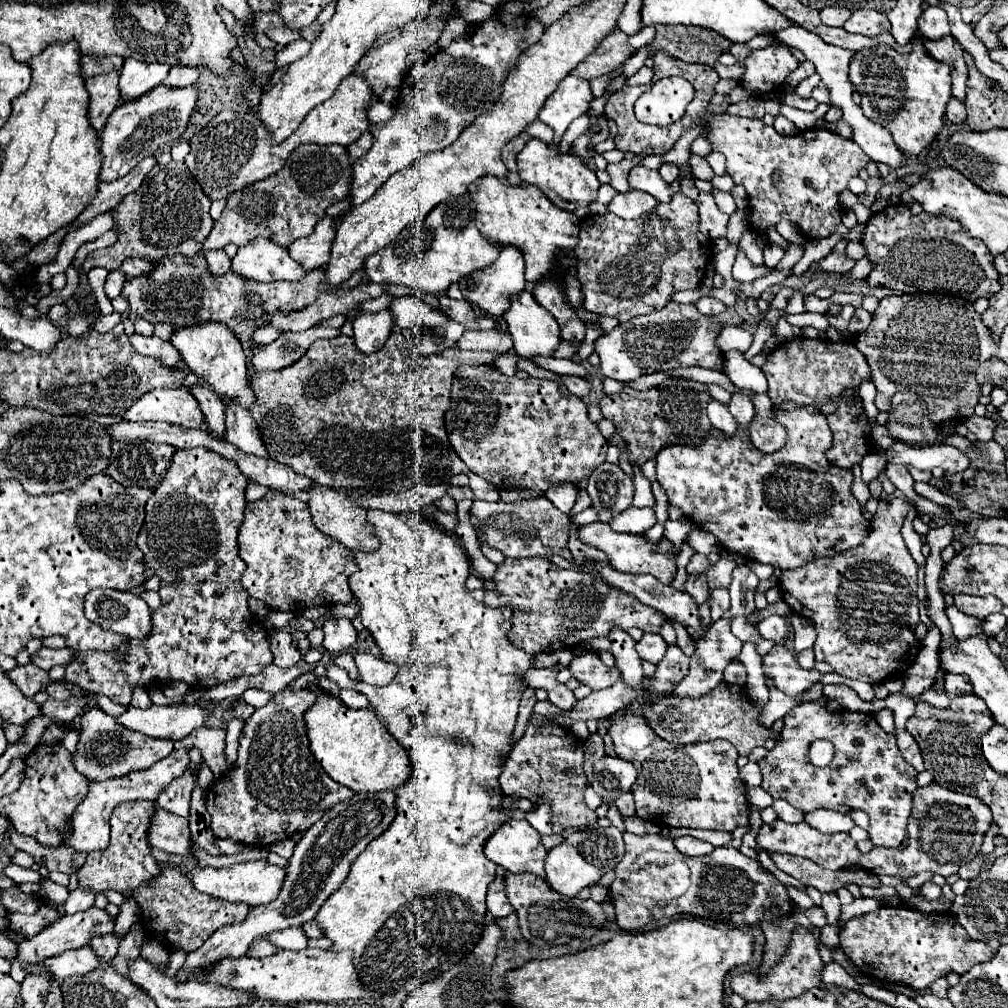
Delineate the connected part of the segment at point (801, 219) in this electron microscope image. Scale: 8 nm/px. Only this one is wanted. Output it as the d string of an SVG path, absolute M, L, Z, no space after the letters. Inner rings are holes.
M723 113L723 115L709 117L703 135L709 135L711 147L725 155L727 173L731 175L731 179L745 187L749 197L749 211L751 211L749 229L755 231L757 235L767 235L767 231L773 229L781 219L787 219L793 225L797 225L807 239L823 239L833 235L843 215L839 193L843 193L847 189L849 179L855 177L869 163L869 157L861 151L861 147L857 147L853 141L845 141L833 135L827 129L807 129L803 133L783 137L777 135L773 127L767 127L759 119L743 119L743 117ZM773 175L779 175L779 179L775 181Z

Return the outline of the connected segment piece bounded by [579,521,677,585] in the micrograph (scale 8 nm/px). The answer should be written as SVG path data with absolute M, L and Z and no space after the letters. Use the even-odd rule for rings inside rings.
M597 521L597 523L581 527L579 535L581 535L581 541L605 551L611 567L617 569L617 571L623 571L623 573L647 573L647 575L653 575L655 579L659 579L663 585L671 585L671 581L675 577L675 555L677 555L677 549L661 553L657 543L645 541L643 533L637 533L637 535L615 533L607 523L599 523Z

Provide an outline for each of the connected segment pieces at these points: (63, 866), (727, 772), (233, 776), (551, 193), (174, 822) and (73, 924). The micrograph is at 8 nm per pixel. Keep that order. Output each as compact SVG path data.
M13 825L7 829L7 833L9 833L11 845L15 845L21 851L27 851L39 867L47 867L49 871L61 871L61 873L67 873L67 875L77 871L77 867L73 865L73 855L77 851L73 847L69 847L69 845L51 847L51 849L49 847L41 847L35 839L19 835Z
M629 715L609 729L609 735L613 737L615 753L619 759L629 761L637 767L639 777L633 785L633 797L635 797L635 815L641 819L647 819L655 825L665 827L693 827L693 829L713 829L713 831L733 831L739 825L747 825L747 795L745 785L739 779L737 769L737 751L729 741L709 741L709 743L693 743L685 747L677 747L675 743L665 743L663 739L657 739L637 715Z
M285 689L281 693L275 693L265 707L255 709L255 713L247 719L239 737L237 763L229 773L225 773L205 791L205 807L211 815L211 831L217 837L237 839L243 845L271 845L275 841L291 837L297 831L307 831L327 809L353 795L351 789L335 783L309 751L303 711L313 705L313 699L315 695L307 689Z
M531 139L523 147L523 151L517 155L517 165L519 165L519 177L523 179L523 183L537 185L552 202L554 199L555 201L559 199L561 209L569 209L572 212L577 207L587 207L593 199L597 199L597 191L599 191L601 183L597 181L595 173L589 171L581 163L579 157L571 157L569 153L561 153L555 147L549 147L547 143L543 143L539 139Z
M155 807L155 809L157 811L151 815L151 825L147 829L149 843L167 853L191 855L189 821L161 807Z
M89 907L81 913L75 913L75 915L65 915L61 921L53 923L53 927L47 927L47 931L41 931L39 935L23 941L17 945L17 959L11 963L11 977L19 983L23 983L25 979L25 971L23 971L23 965L27 963L41 963L43 959L47 957L53 957L53 955L59 955L63 951L69 951L69 949L81 949L85 945L89 945L89 941L93 937L101 937L101 935L107 935L107 933L113 933L113 925L115 921L107 915L107 911L103 909L97 909L97 907Z

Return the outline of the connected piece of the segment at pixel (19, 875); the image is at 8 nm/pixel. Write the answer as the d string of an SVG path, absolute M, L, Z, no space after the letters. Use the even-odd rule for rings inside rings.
M9 863L9 865L3 869L3 873L5 873L7 877L11 877L15 883L29 883L29 881L39 883L39 881L41 881L41 875L39 875L37 871L25 869L25 867L19 867L19 865L13 865L13 863Z

